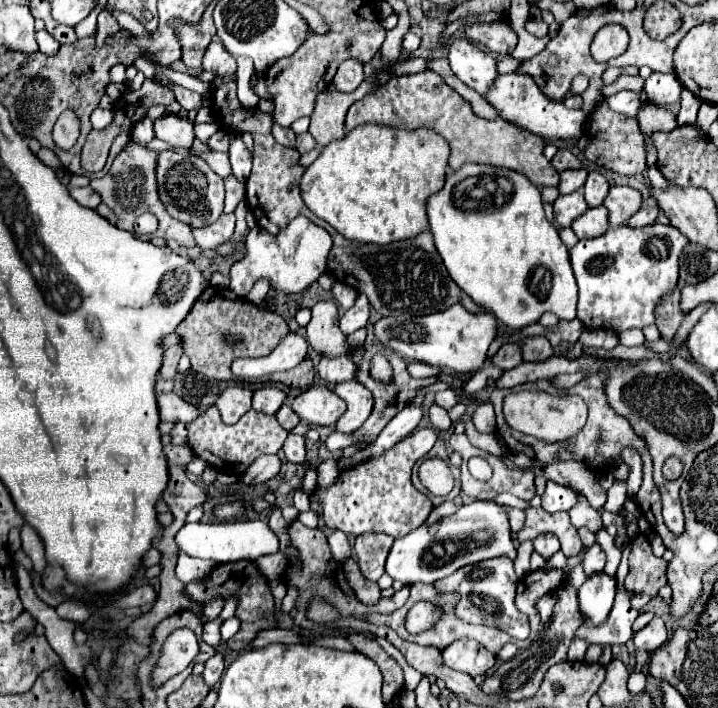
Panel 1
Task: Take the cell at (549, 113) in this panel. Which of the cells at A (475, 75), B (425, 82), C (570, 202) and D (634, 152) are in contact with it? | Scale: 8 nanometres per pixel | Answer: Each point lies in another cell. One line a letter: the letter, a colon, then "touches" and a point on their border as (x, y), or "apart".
A: touches (489, 85)
B: touches (523, 130)
C: apart
D: touches (585, 124)

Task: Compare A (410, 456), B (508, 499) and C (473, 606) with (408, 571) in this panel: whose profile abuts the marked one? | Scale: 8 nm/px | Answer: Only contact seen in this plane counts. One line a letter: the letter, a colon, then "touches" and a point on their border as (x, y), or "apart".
A: touches (408, 532)
B: touches (497, 502)
C: touches (474, 563)

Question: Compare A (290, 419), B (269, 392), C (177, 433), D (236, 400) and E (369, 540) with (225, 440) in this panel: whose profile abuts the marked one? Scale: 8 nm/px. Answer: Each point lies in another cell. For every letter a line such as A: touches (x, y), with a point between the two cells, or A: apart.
A: touches (280, 424)
B: touches (263, 412)
C: touches (187, 433)
D: touches (222, 418)
E: apart

